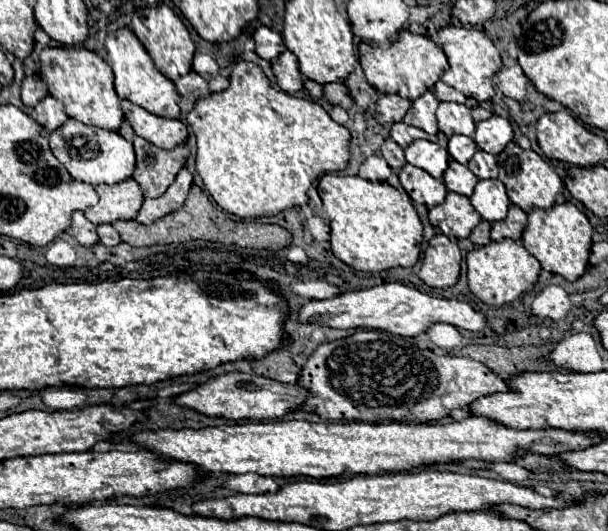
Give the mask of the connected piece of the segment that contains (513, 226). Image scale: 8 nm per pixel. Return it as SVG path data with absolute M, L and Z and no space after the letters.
M510 204L508 208L508 216L504 220L492 222L492 240L500 242L504 238L512 238L512 240L520 240L522 232L526 228L528 216L526 212L522 212L522 208Z

